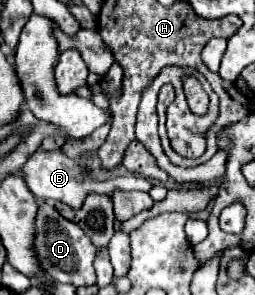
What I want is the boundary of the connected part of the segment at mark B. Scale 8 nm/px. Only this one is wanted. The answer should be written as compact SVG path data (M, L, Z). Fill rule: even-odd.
M38 150L34 156L28 158L28 164L24 164L24 180L30 188L30 192L38 198L38 200L58 200L58 202L64 202L68 204L70 208L78 210L84 202L84 198L92 192L96 194L108 194L112 195L114 190L122 191L144 191L149 192L152 188L152 184L144 177L140 176L122 176L108 181L99 182L92 180L86 170L72 158L68 158L64 152L56 150L56 152L44 152L44 150Z

